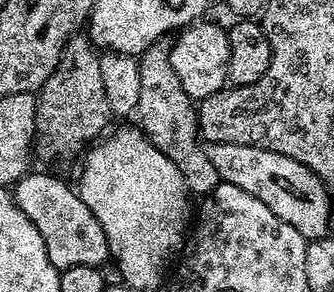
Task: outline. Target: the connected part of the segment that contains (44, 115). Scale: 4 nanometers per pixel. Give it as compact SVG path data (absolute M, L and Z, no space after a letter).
M77 33L67 41L52 77L44 81L36 98L36 147L48 158L54 159L65 151L85 152L107 134L111 126L112 112L108 105L108 97L104 97L100 51L91 43L89 34Z

